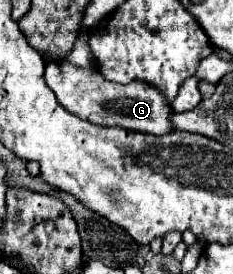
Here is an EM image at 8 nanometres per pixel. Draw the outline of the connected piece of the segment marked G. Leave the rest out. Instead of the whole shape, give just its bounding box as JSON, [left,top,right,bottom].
[46,61,172,135]

